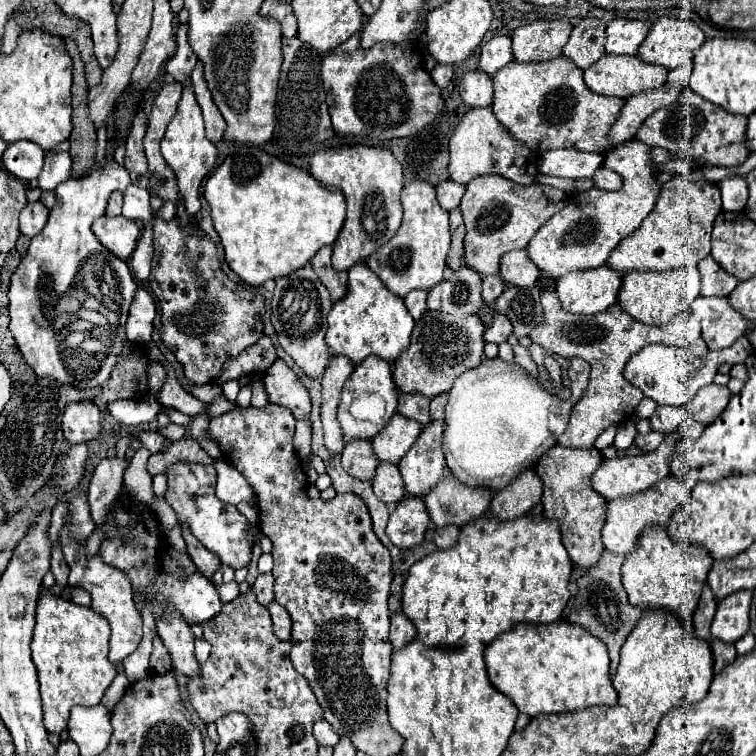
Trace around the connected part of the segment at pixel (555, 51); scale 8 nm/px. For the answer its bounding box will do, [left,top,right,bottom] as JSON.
[512,19,572,63]

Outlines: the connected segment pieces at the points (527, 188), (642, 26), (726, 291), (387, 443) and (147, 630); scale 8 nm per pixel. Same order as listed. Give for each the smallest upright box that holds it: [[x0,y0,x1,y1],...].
[[460,175,568,277],[606,19,652,55],[698,255,740,297],[372,413,422,463],[122,603,156,683]]

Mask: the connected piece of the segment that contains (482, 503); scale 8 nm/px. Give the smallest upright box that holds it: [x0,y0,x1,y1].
[424,473,494,527]

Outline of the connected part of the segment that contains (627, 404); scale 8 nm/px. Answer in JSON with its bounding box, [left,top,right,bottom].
[528,291,700,449]

